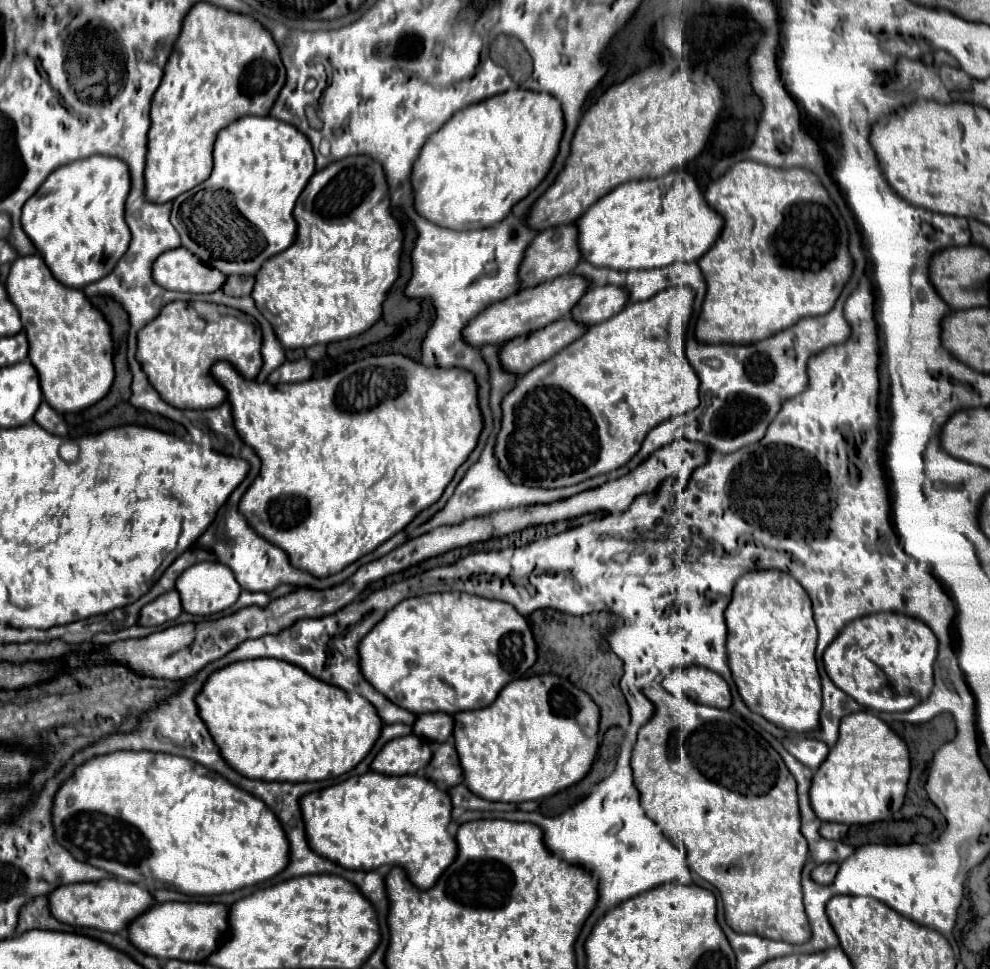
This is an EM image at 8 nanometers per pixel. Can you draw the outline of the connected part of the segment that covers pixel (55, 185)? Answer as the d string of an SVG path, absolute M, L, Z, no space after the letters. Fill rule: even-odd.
M91 156L59 166L25 202L21 226L57 282L85 288L109 274L129 246L125 224L125 196L129 194L129 168L111 156Z

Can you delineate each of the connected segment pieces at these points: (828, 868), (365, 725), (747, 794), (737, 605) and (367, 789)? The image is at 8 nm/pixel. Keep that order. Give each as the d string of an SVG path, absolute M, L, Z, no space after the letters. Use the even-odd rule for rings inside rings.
M819 864L819 866L813 868L811 878L817 884L831 884L833 878L835 878L835 874L837 874L837 868L839 868L837 864Z
M275 658L241 660L215 670L199 690L195 702L199 718L213 736L221 758L243 776L269 782L317 782L337 778L367 756L381 730L381 718L363 696L351 700L345 690L315 680L301 668Z
M661 686L657 688L645 688L643 694L653 702L655 712L649 718L647 724L641 726L637 742L631 752L631 770L633 770L633 782L635 788L641 794L641 806L645 814L661 826L663 834L669 840L679 840L687 848L687 862L693 872L697 872L703 880L713 884L721 900L725 902L725 920L735 932L747 932L747 934L757 934L769 940L783 940L789 944L801 944L809 940L809 924L807 916L803 910L803 900L801 900L801 868L807 862L807 842L799 830L799 806L797 806L797 784L791 772L785 768L781 756L769 746L767 740L763 740L739 714L731 710L719 710L703 704L693 704L687 696L673 696L665 692Z
M781 570L745 572L733 588L731 604L725 610L727 622L727 656L735 686L745 706L787 732L809 732L819 724L821 682L815 662L817 628L813 620L811 600L797 580Z
M377 772L351 776L341 784L301 798L305 836L313 852L349 870L399 866L419 890L431 888L457 854L457 844L447 832L451 808L449 794L423 776L385 776Z

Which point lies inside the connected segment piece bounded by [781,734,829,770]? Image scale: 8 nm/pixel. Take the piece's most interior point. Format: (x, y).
(810, 752)

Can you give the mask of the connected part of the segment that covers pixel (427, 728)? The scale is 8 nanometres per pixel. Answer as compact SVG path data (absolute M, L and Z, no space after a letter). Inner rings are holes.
M421 714L413 724L413 734L431 742L447 742L453 732L453 716L449 714Z

